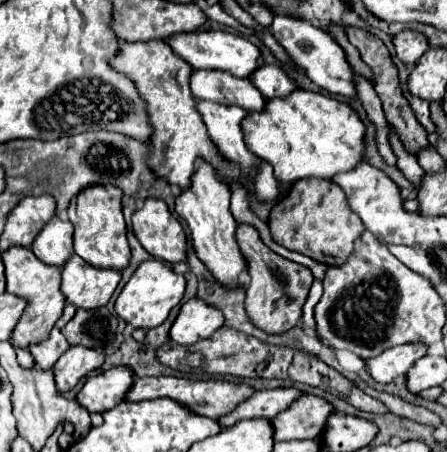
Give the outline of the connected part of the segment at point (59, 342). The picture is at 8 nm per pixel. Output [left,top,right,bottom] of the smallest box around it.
[30,328,70,370]

